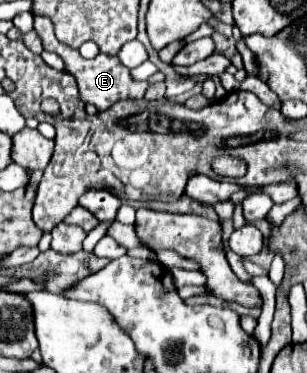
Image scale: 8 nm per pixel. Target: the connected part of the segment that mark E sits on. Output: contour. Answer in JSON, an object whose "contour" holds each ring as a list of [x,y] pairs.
{"contour":[[[33,16],[33,28],[35,28],[35,32],[41,36],[43,48],[45,48],[47,52],[59,54],[59,56],[63,58],[63,62],[65,62],[65,70],[77,78],[79,94],[81,94],[81,100],[83,100],[85,104],[95,104],[99,110],[107,110],[107,108],[111,108],[111,106],[113,106],[115,102],[119,102],[119,100],[127,100],[127,98],[131,98],[131,100],[141,100],[141,98],[145,96],[147,88],[151,86],[147,80],[143,80],[143,82],[131,80],[129,68],[123,66],[117,56],[97,54],[93,60],[85,60],[85,58],[79,54],[79,50],[75,50],[75,48],[71,48],[71,46],[67,46],[67,44],[63,44],[63,42],[57,40],[55,30],[53,30],[53,22],[51,22],[47,16]]]}

